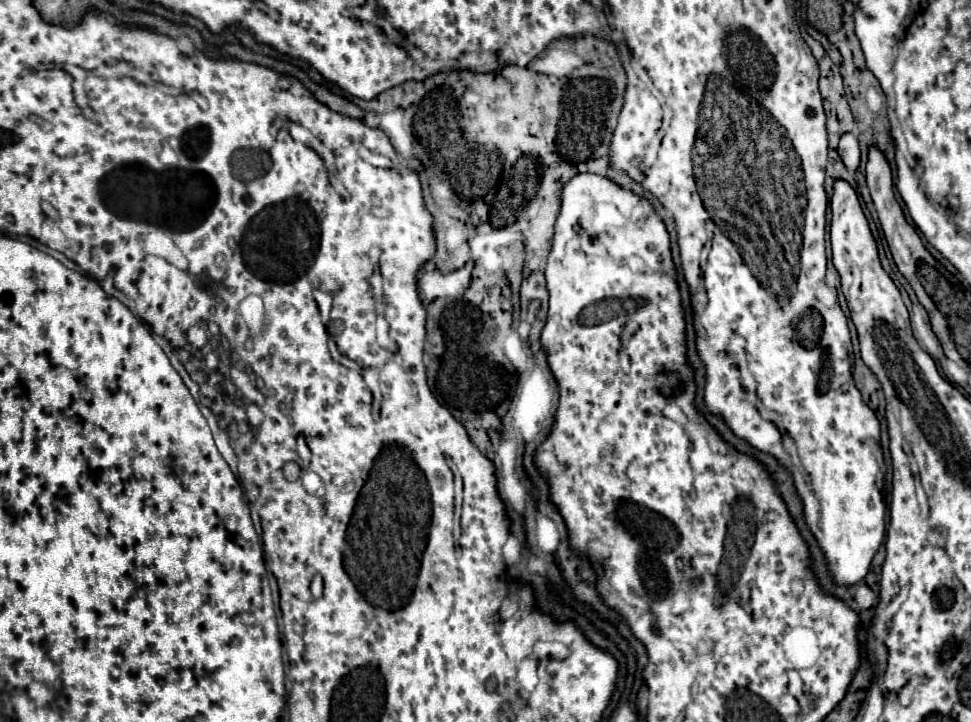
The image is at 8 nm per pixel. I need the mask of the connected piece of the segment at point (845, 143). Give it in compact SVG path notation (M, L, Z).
M852 133L842 135L840 145L838 145L838 153L840 153L848 171L854 173L860 167L860 147L858 147L858 139Z

